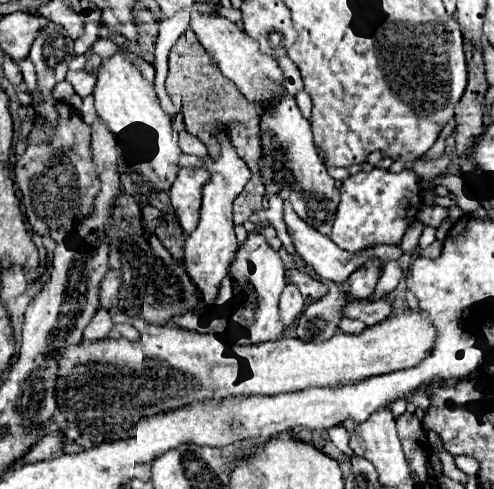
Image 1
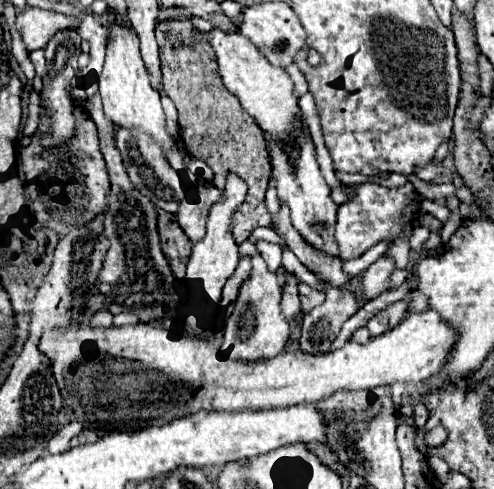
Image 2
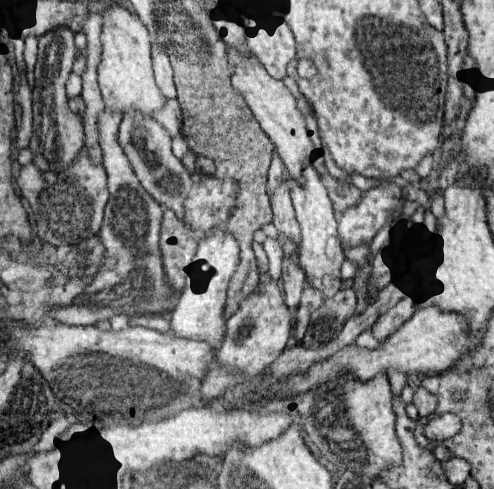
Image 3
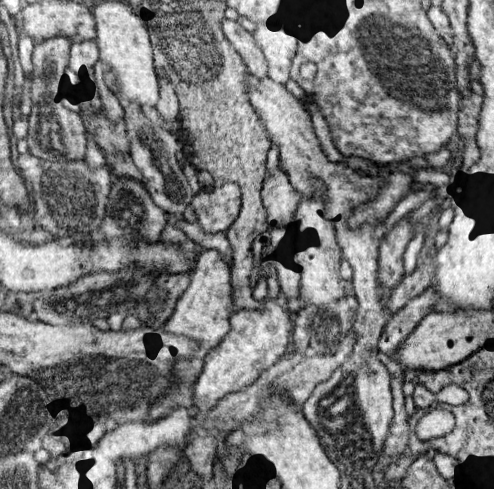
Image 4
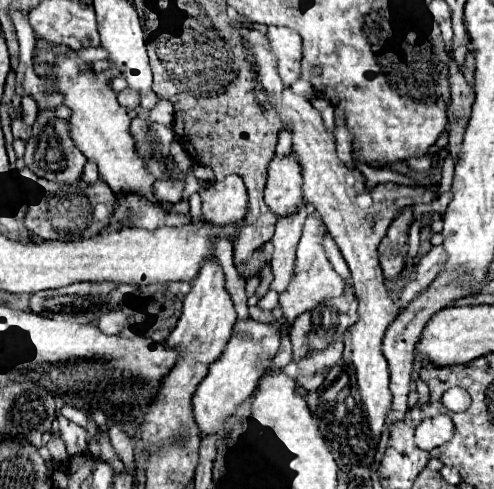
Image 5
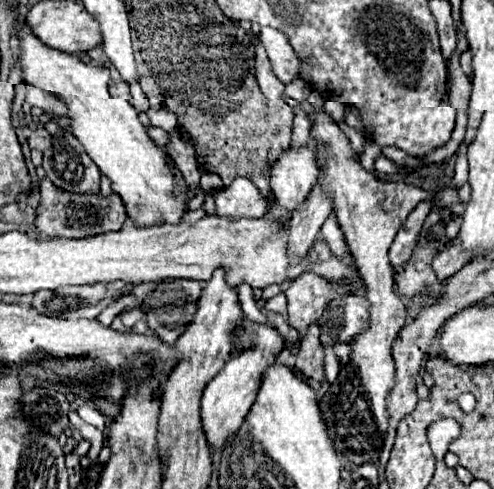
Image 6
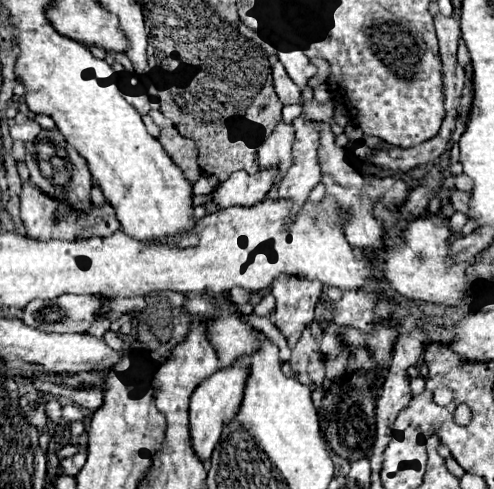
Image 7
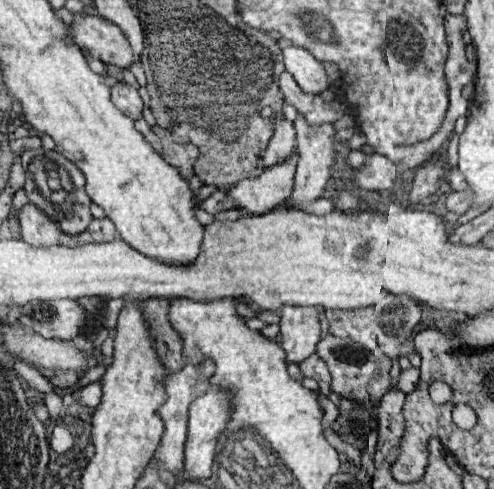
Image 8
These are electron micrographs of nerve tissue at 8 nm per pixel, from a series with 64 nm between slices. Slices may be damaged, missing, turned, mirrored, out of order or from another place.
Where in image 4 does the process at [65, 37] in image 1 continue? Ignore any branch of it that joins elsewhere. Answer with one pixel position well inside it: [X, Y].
[57, 130]

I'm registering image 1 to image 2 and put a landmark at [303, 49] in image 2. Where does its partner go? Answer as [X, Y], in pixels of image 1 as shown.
[299, 46]

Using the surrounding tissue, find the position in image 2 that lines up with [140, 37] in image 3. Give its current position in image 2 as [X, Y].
[135, 41]

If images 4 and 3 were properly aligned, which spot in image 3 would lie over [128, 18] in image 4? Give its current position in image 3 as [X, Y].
[130, 14]

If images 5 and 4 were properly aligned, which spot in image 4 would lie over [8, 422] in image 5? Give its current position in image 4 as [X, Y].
[5, 422]

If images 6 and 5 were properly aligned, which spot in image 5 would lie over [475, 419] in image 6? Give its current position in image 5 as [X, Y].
[465, 419]

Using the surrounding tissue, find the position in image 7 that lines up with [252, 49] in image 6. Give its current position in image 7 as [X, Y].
[266, 57]

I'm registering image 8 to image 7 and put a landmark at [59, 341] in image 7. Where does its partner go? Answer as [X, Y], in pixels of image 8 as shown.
[58, 342]

